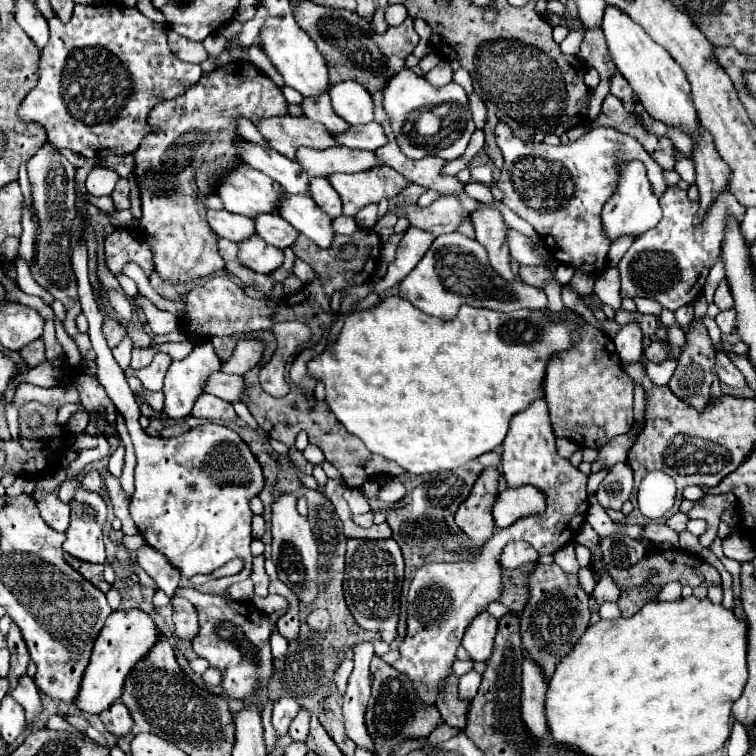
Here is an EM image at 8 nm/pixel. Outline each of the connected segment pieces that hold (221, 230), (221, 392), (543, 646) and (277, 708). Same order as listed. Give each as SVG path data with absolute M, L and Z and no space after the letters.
M207 210L207 222L211 230L231 242L239 242L251 234L255 234L253 220L247 216L231 214L227 210Z
M215 372L215 374L211 374L211 378L207 378L203 392L215 394L217 398L223 398L227 402L237 402L243 392L243 376Z
M555 562L537 564L535 574L529 578L529 600L521 612L521 640L529 658L535 658L543 666L547 682L555 672L555 666L571 652L571 646L589 628L589 594L579 586L577 574L563 572Z
M279 698L273 706L273 728L277 738L287 736L291 720L299 714L299 704L293 698Z

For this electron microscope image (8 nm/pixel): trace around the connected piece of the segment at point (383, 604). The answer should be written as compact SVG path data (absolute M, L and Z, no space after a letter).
M393 538L387 540L347 540L345 562L345 600L357 624L377 632L385 642L397 638L399 606L403 586L403 556Z

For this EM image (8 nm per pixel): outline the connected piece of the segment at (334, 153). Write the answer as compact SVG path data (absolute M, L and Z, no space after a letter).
M299 146L297 158L303 172L309 178L329 176L333 172L361 172L379 166L373 152L367 150L351 150L345 146L333 146L329 150L311 150L307 146Z

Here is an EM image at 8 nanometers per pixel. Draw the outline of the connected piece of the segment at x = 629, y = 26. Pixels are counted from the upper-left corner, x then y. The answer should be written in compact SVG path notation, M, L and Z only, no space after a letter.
M615 6L605 8L603 32L615 68L625 76L625 80L629 82L637 98L643 102L647 112L667 126L681 126L683 132L693 134L697 112L691 100L691 86L685 78L685 72L671 58L671 54L667 54L663 46L653 42L653 38L649 38L649 34L639 24L635 24L629 14L623 14L623 10L615 10Z

